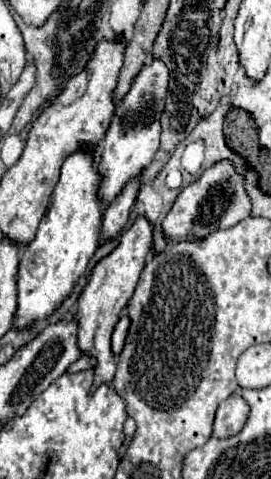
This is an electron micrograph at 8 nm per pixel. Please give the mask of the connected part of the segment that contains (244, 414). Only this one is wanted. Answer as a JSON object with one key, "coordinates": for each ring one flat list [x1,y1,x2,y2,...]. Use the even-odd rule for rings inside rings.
{"coordinates":[[231,395,225,399,215,415,215,425,213,425,213,437,227,439,233,437,241,431,249,417,249,405,243,401,241,395]]}

